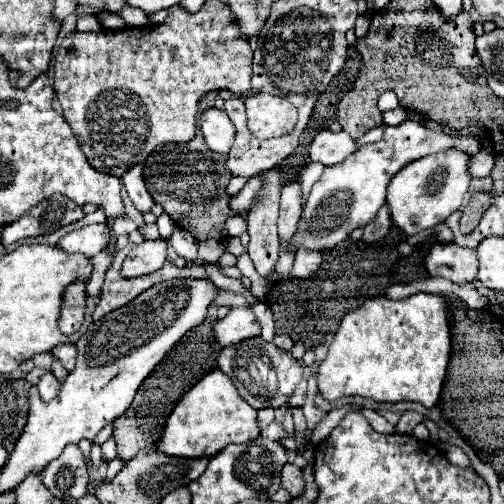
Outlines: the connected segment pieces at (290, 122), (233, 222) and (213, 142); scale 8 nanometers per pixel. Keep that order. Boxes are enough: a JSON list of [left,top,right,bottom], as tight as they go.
[[245,94,297,138],[227,216,247,236],[201,108,235,154]]

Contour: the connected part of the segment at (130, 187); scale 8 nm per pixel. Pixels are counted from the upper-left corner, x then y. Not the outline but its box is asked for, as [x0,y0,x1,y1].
[123,164,153,212]

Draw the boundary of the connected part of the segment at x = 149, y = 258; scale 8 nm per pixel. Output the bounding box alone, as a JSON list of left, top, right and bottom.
[121,238,167,278]

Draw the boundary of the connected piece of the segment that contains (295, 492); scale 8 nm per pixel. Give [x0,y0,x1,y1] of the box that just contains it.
[281,464,305,498]

